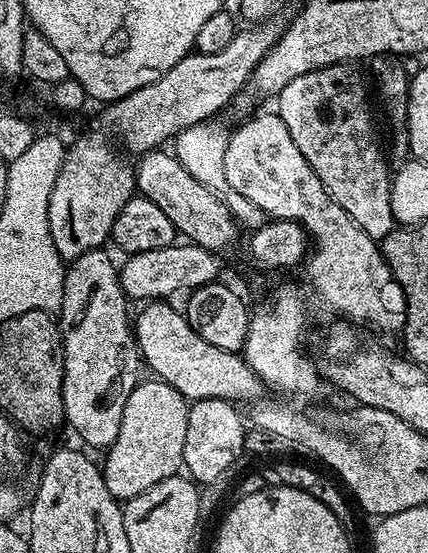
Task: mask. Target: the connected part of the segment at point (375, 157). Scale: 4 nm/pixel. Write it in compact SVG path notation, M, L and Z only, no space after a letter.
M340 64L337 66L326 66L320 70L309 72L305 76L297 76L297 80L289 80L289 84L285 84L285 88L277 95L277 113L281 120L285 122L289 133L293 138L293 144L297 144L297 148L301 148L301 156L305 156L305 160L309 160L309 168L313 168L313 172L317 172L317 176L321 180L321 184L329 192L329 196L337 204L341 204L341 208L345 208L347 215L353 220L353 224L357 224L357 228L361 228L361 232L365 232L365 236L381 240L385 236L389 236L391 231L396 229L397 223L393 216L393 208L391 207L391 179L392 175L387 174L387 162L383 159L383 150L379 147L379 138L375 135L375 118L371 115L371 106L367 103L367 86L363 83L361 75L355 71L356 67L351 64Z

